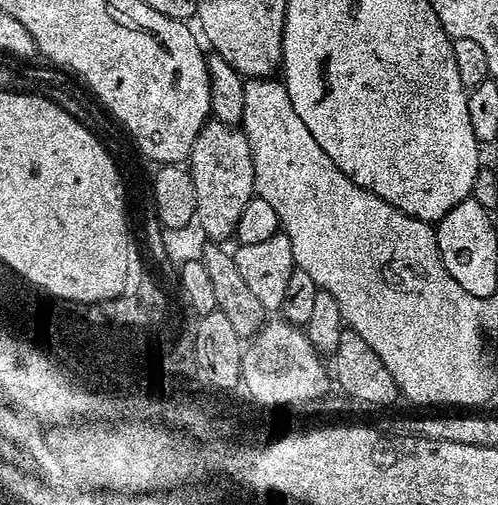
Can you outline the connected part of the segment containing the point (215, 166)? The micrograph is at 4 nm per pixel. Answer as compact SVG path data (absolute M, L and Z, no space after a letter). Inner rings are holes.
M215 118L209 119L192 147L190 171L194 178L194 194L196 195L195 223L200 224L201 230L208 235L209 241L228 242L224 241L228 239L231 241L236 231L238 218L242 218L242 210L246 210L246 202L252 200L256 191L254 162L250 154L250 142L244 131L239 127L218 122Z

